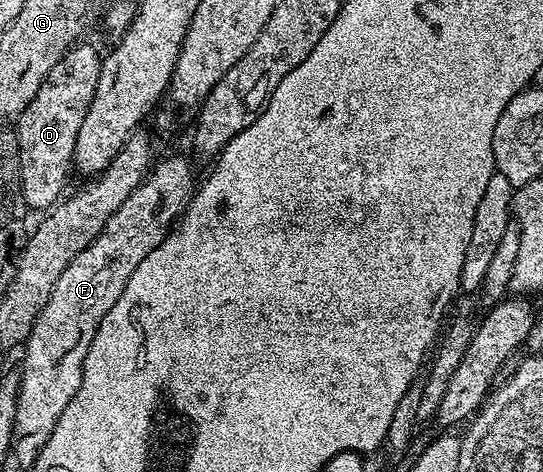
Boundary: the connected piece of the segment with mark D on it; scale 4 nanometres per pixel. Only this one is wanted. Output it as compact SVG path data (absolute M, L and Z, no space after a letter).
M81 44L71 45L17 118L21 191L27 207L36 205L42 211L50 210L64 196L67 176L73 173L77 131L81 131L85 111L89 111L89 103L93 103L101 64L101 53L91 45Z

